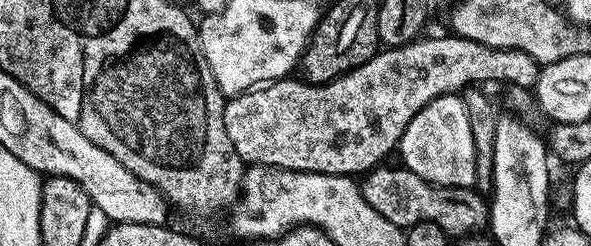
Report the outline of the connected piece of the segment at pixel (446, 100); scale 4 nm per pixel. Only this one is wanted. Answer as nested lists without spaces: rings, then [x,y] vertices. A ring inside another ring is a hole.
[[[455,93],[434,99],[410,119],[406,131],[400,136],[398,154],[403,168],[414,171],[432,185],[448,185],[451,189],[467,189],[476,184],[476,148],[470,131],[463,100]]]

